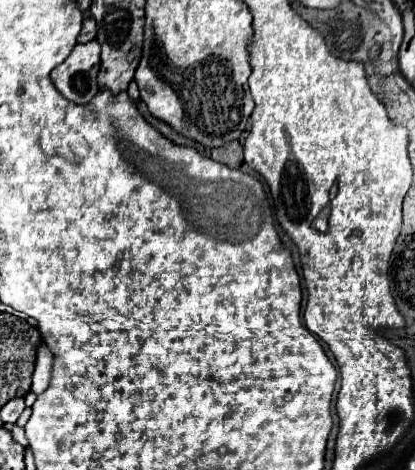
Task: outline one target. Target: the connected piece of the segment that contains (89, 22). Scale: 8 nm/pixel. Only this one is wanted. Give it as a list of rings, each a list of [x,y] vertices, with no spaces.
[[[89,17],[89,19],[83,21],[83,29],[77,37],[77,43],[89,43],[89,41],[95,39],[95,35],[97,35],[97,23],[95,23],[93,17]]]

